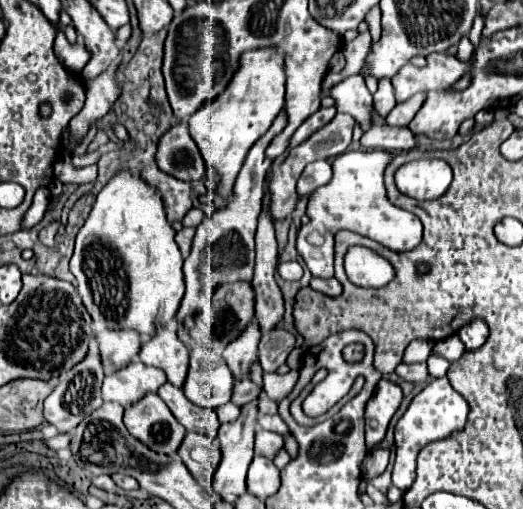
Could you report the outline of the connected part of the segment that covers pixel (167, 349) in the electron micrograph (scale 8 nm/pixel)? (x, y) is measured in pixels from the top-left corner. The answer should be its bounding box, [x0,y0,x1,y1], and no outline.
[140,326,188,388]

